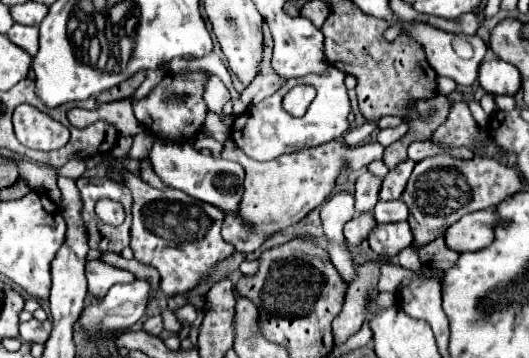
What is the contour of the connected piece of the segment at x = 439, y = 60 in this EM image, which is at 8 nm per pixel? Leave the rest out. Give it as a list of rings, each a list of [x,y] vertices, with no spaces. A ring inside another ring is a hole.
[[[404,22],[402,28],[416,36],[416,40],[422,40],[422,46],[426,48],[426,56],[430,66],[436,70],[438,76],[452,78],[458,86],[472,86],[478,78],[478,66],[486,54],[488,44],[480,36],[464,36],[464,34],[450,34],[442,32],[438,28],[432,28],[428,24],[416,24],[416,22]],[[456,38],[464,38],[472,44],[474,56],[470,60],[458,58],[458,54],[452,48],[452,42]]]

